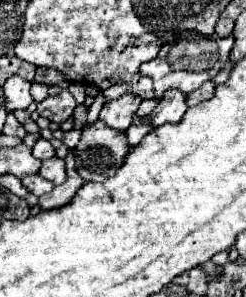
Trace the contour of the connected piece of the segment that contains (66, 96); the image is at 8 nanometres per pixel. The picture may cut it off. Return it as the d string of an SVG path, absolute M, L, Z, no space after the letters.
M63 89L56 97L46 97L42 103L38 103L36 111L40 117L46 117L58 125L70 119L70 115L76 109L76 101L68 89Z

